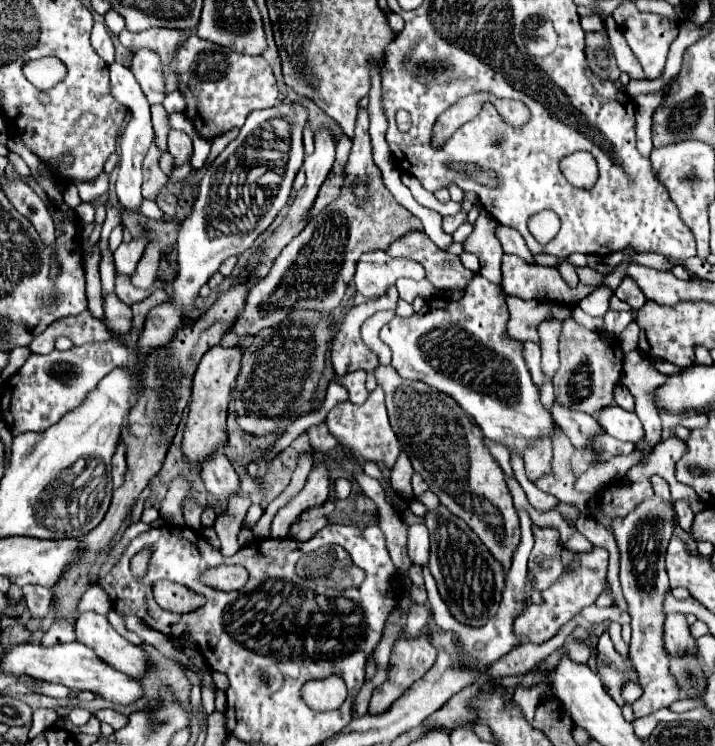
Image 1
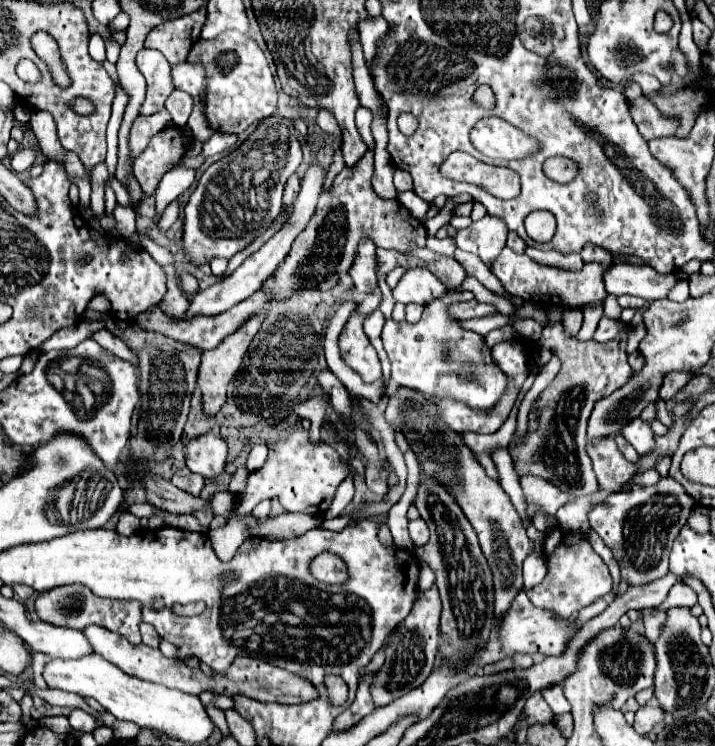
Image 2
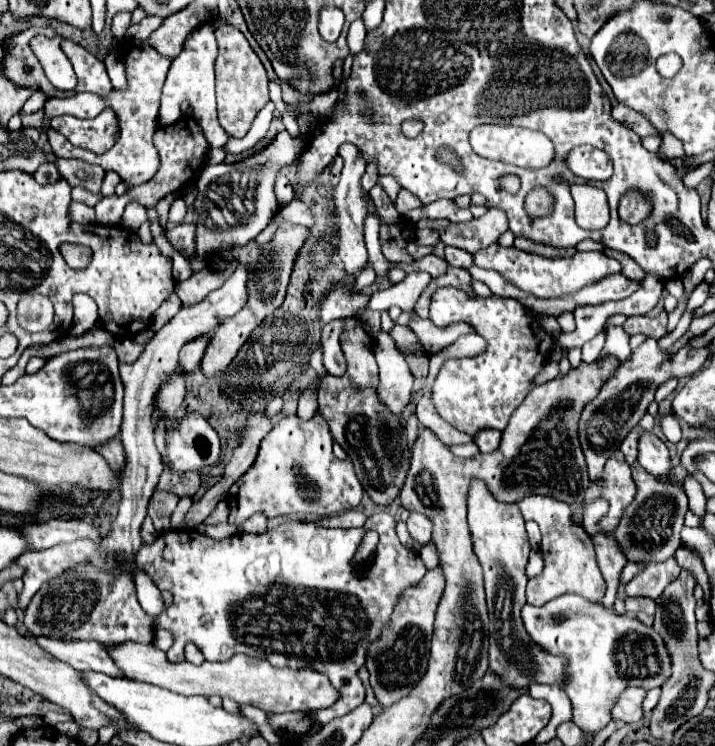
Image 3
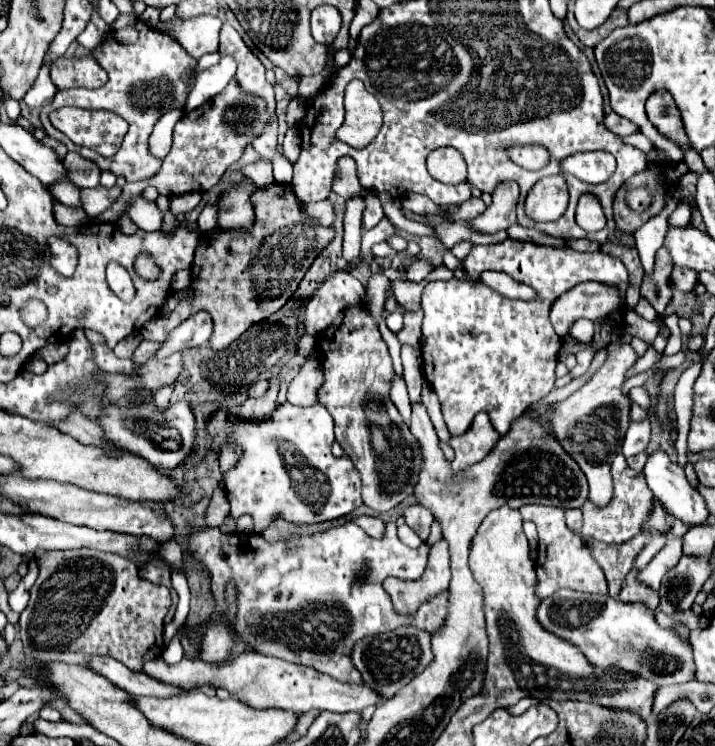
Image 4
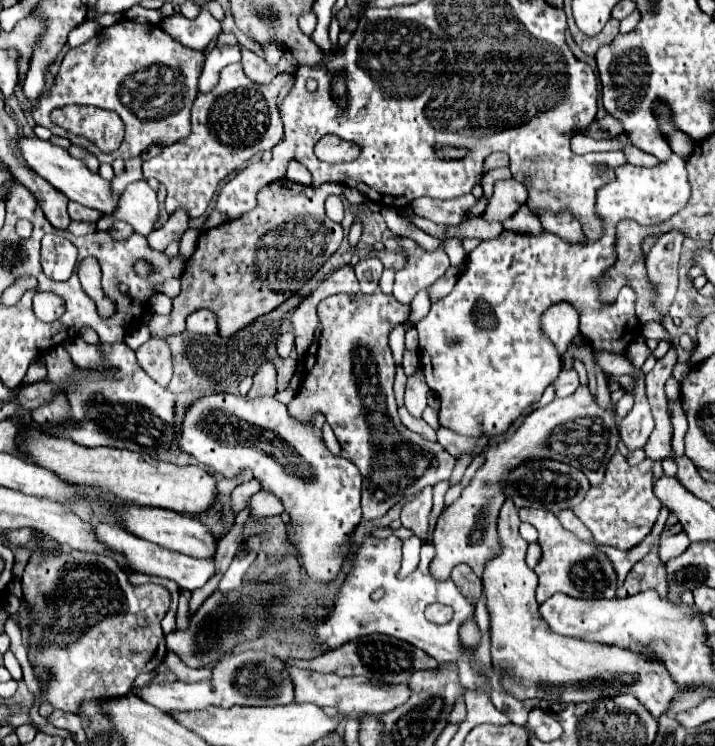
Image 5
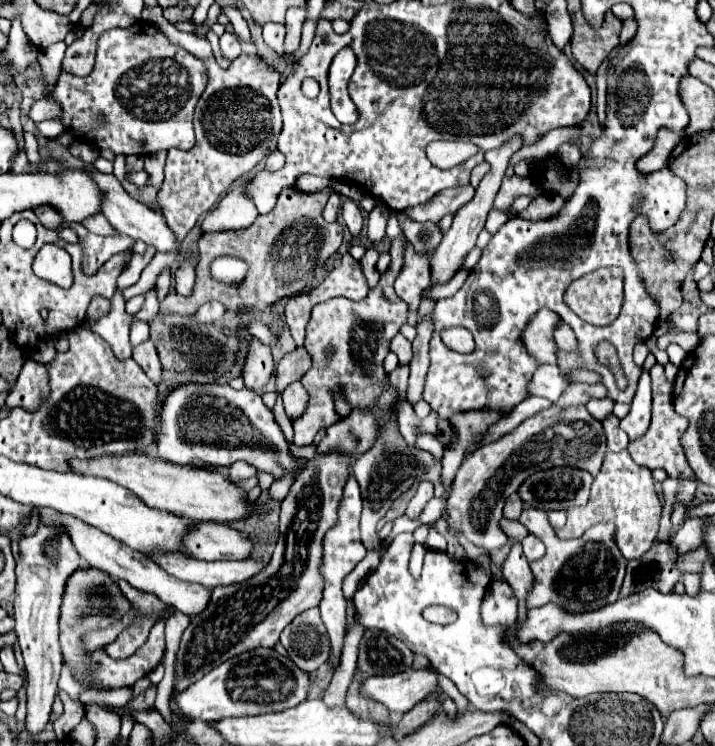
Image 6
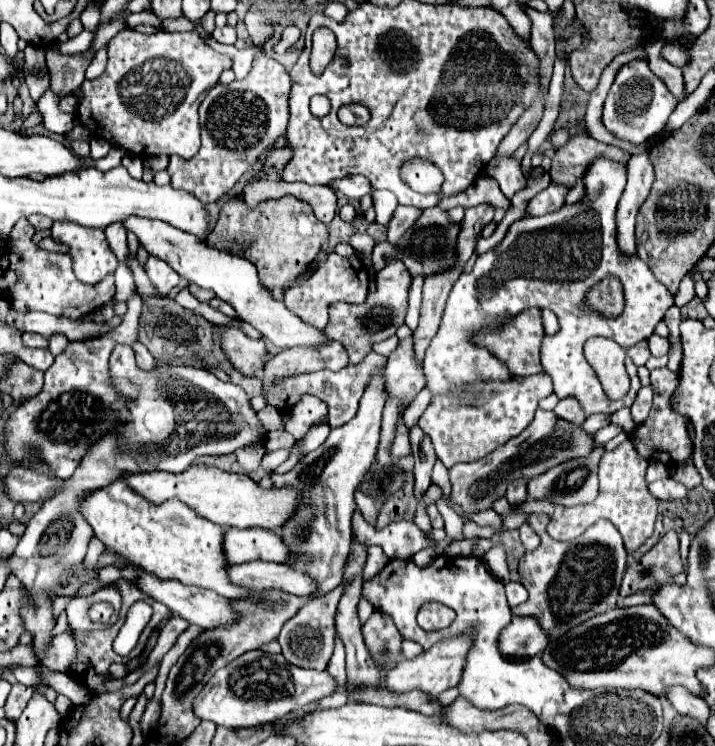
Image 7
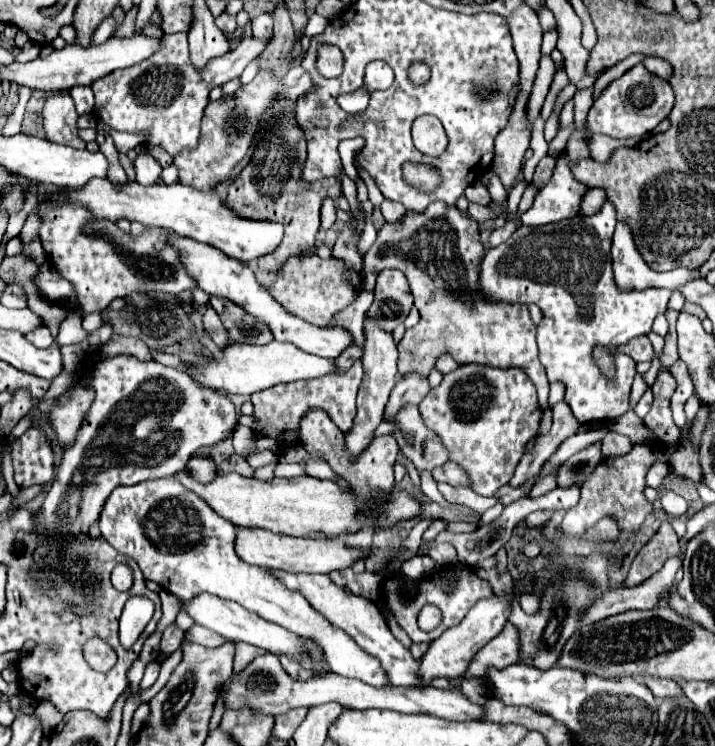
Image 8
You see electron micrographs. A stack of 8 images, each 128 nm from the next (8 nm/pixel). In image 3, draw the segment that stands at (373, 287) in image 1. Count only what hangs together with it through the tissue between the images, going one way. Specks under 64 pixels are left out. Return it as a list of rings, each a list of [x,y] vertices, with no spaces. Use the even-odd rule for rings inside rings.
[[[344,142],[340,146],[340,150],[338,150],[338,154],[344,158],[344,168],[342,168],[340,182],[338,182],[336,190],[334,190],[334,204],[336,204],[336,216],[338,216],[338,246],[336,246],[336,254],[344,262],[346,272],[354,276],[368,262],[368,252],[366,252],[366,244],[364,244],[364,218],[368,214],[368,198],[366,198],[366,192],[360,186],[360,178],[364,174],[366,162],[360,156],[358,148],[354,144],[350,144],[350,142]]]

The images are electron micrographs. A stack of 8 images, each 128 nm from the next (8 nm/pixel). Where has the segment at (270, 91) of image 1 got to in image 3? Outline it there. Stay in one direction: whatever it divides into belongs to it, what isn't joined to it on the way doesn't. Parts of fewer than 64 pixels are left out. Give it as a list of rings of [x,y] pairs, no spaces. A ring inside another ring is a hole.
[[[222,24],[216,30],[218,58],[216,58],[216,98],[218,98],[218,122],[234,138],[244,138],[256,118],[256,114],[270,102],[268,96],[268,76],[260,58],[250,48],[244,34]]]

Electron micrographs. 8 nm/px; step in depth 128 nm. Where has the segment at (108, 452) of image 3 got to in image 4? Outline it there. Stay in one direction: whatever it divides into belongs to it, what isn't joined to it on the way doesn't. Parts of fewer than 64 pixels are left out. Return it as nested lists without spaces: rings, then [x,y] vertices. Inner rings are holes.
[[[72,412],[72,416],[68,416],[68,420],[64,420],[64,424],[56,424],[56,428],[64,434],[70,434],[72,438],[76,438],[80,444],[94,444],[94,446],[108,446],[102,440],[102,430],[96,422],[92,420],[84,420],[84,416],[80,416],[80,412]]]

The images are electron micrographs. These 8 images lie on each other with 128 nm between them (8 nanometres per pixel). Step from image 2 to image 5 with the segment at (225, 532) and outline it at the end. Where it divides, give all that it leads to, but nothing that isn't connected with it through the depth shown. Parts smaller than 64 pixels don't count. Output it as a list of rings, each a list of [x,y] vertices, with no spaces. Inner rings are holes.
[[[212,394],[188,406],[186,416],[182,420],[182,428],[180,428],[178,448],[190,454],[192,458],[196,458],[202,466],[208,466],[222,476],[236,478],[240,470],[250,468],[254,472],[254,478],[260,480],[262,490],[276,494],[278,500],[284,504],[286,512],[292,516],[292,524],[288,526],[292,528],[290,538],[300,550],[308,576],[314,582],[328,586],[330,582],[336,580],[344,562],[352,554],[350,550],[352,534],[356,526],[360,524],[360,516],[362,516],[362,510],[360,510],[362,478],[360,478],[360,470],[350,460],[336,458],[324,446],[324,442],[320,440],[322,424],[324,424],[324,416],[320,414],[314,416],[312,424],[296,422],[294,418],[288,416],[286,406],[274,400],[272,396],[250,400],[250,398],[234,396],[234,394]]]

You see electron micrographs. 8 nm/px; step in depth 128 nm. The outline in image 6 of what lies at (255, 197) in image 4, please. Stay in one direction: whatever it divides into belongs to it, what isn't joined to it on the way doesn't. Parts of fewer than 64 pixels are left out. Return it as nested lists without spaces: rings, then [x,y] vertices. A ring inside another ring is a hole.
[[[284,188],[278,196],[278,206],[268,214],[258,216],[254,224],[248,226],[246,230],[202,234],[198,242],[200,262],[196,266],[196,284],[192,296],[184,298],[180,294],[168,294],[160,304],[160,314],[192,316],[208,300],[218,300],[228,310],[230,308],[262,310],[280,298],[290,298],[298,292],[308,290],[318,280],[316,268],[324,266],[342,244],[342,226],[328,224],[322,218],[322,208],[330,194],[332,194],[330,190],[322,190],[318,194],[304,194],[294,188]],[[226,254],[240,258],[250,266],[248,276],[240,286],[228,288],[210,278],[210,262],[216,256]]]

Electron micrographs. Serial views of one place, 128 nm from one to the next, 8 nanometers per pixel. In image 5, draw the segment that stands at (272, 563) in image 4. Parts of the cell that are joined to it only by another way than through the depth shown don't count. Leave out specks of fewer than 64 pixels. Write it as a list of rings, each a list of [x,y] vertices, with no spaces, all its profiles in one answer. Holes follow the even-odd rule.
[[[372,536],[364,538],[364,544],[360,546],[358,556],[354,556],[354,560],[352,560],[352,572],[338,592],[332,616],[328,620],[324,620],[324,624],[318,624],[316,642],[334,650],[334,648],[340,648],[342,644],[358,638],[358,636],[366,636],[366,634],[374,634],[374,632],[376,634],[392,634],[394,638],[400,638],[400,640],[424,650],[438,664],[454,664],[458,668],[460,686],[464,690],[484,690],[486,678],[488,678],[492,704],[500,712],[504,712],[514,724],[526,724],[528,712],[538,704],[536,702],[532,702],[532,704],[522,702],[522,700],[516,700],[512,694],[508,694],[500,682],[502,672],[496,670],[494,666],[484,668],[484,670],[476,666],[474,650],[464,646],[460,640],[460,628],[462,628],[464,620],[472,618],[474,604],[460,594],[456,584],[452,584],[452,578],[438,582],[430,574],[430,562],[434,560],[434,556],[436,556],[434,546],[424,542],[422,560],[420,560],[418,570],[406,578],[398,578],[400,562],[402,562],[402,540],[398,536],[390,536],[386,540],[378,540]],[[378,588],[384,588],[384,596],[374,600],[372,592]],[[434,602],[454,608],[452,622],[434,624],[434,622],[428,622],[424,618],[426,606],[434,604]]]

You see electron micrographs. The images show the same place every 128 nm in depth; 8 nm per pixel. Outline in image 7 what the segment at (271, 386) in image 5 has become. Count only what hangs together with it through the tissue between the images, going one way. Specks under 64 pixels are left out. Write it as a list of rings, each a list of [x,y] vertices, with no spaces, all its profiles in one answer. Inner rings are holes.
[[[220,326],[220,344],[230,364],[244,376],[254,376],[264,368],[268,356],[264,340],[252,340],[234,326]]]

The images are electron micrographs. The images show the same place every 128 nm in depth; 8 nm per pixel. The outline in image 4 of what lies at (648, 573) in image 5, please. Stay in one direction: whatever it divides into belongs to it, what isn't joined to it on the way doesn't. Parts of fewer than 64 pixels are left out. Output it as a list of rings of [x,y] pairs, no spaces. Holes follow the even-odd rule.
[[[634,568],[632,572],[628,572],[628,580],[624,580],[624,588],[618,594],[618,600],[622,602],[646,602],[652,610],[658,608],[658,592],[648,588],[646,584],[640,584],[640,580],[636,580],[638,570]]]

